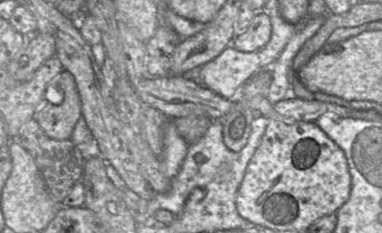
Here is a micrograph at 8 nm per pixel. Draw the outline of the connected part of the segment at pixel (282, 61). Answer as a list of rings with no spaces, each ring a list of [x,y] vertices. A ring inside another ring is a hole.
[[[325,16],[310,18],[304,29],[295,34],[287,43],[278,59],[270,66],[272,83],[265,96],[271,104],[286,99],[286,94],[292,92],[293,61],[304,43],[315,35],[324,22]]]

